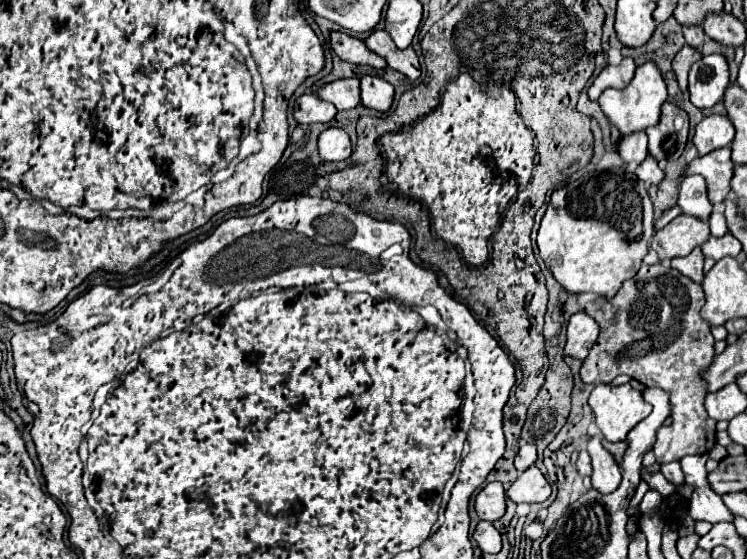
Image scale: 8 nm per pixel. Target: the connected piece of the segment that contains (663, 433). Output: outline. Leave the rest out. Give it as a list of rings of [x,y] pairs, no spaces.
[[[656,263],[642,265],[636,277],[628,279],[612,299],[600,297],[586,305],[586,313],[600,325],[600,337],[584,359],[582,381],[596,385],[610,383],[618,375],[630,375],[644,387],[660,387],[670,393],[672,423],[660,427],[652,449],[658,463],[708,453],[716,445],[716,421],[704,411],[706,387],[700,377],[700,371],[714,359],[714,337],[700,315],[704,301],[702,285],[668,267],[668,263]]]

